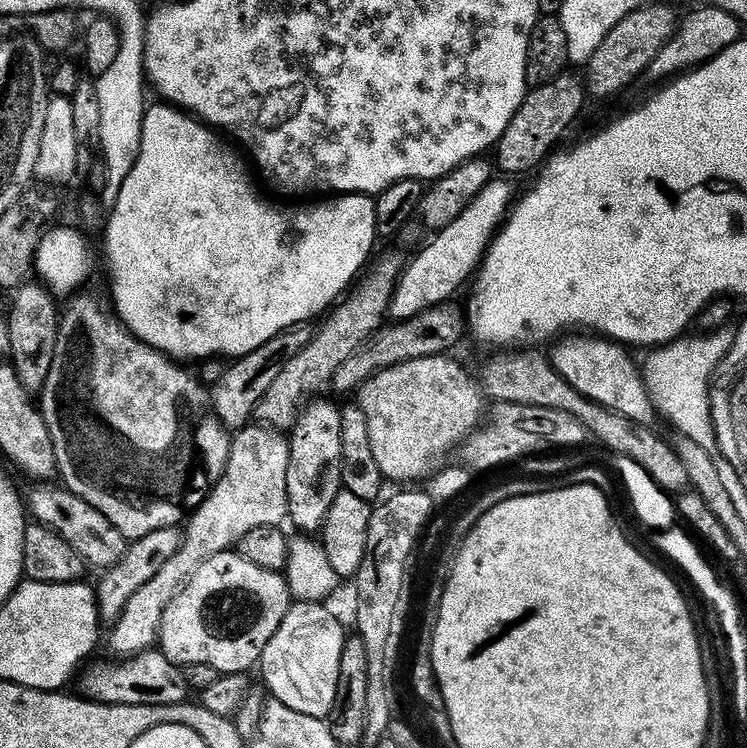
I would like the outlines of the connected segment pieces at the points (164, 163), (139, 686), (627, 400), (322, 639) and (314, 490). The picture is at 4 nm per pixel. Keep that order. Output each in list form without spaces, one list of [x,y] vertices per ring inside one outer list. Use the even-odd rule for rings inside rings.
[[[156,102],[153,108],[151,105],[144,113],[140,153],[134,166],[130,166],[130,174],[126,174],[115,202],[110,206],[109,212],[112,213],[109,214],[108,225],[104,228],[104,260],[108,263],[108,280],[112,283],[110,303],[116,315],[143,344],[165,352],[177,362],[204,360],[207,356],[244,356],[278,333],[285,332],[287,328],[303,325],[311,316],[319,317],[357,279],[358,273],[369,259],[368,251],[371,250],[372,243],[377,243],[378,240],[374,222],[376,201],[371,195],[336,194],[331,198],[317,199],[320,200],[317,204],[292,202],[289,208],[271,204],[268,200],[260,200],[255,186],[252,185],[252,176],[248,173],[247,166],[240,161],[239,154],[220,136],[223,135],[219,131],[167,102]]]
[[[158,650],[135,652],[116,663],[120,664],[89,663],[79,673],[79,691],[87,699],[103,704],[182,704],[189,699],[190,689],[183,667],[170,662],[170,658]]]
[[[564,334],[552,346],[550,359],[556,372],[562,374],[588,400],[639,424],[655,425],[655,420],[658,420],[657,405],[644,384],[641,365],[632,361],[632,356],[628,353],[631,351],[625,345],[599,334]]]
[[[296,600],[289,603],[278,630],[266,642],[258,661],[258,672],[264,675],[263,687],[278,702],[298,710],[298,714],[327,717],[334,702],[334,686],[338,686],[338,657],[346,629],[323,603],[314,600]]]
[[[313,398],[296,415],[287,433],[288,465],[286,466],[287,519],[304,534],[319,533],[326,510],[334,502],[334,494],[342,487],[342,418],[341,405],[332,400]]]

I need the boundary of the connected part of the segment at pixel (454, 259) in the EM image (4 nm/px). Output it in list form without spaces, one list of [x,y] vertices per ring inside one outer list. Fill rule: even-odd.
[[[499,178],[489,180],[486,186],[482,186],[482,190],[478,190],[478,194],[474,194],[472,201],[464,207],[462,214],[458,214],[458,218],[454,218],[454,222],[450,222],[439,232],[435,233],[431,237],[432,241],[413,260],[409,259],[405,263],[403,272],[396,280],[394,294],[388,303],[387,315],[393,321],[405,320],[422,310],[434,307],[436,304],[451,301],[453,299],[452,295],[464,283],[464,287],[469,283],[470,277],[475,273],[484,253],[488,250],[488,243],[496,235],[496,229],[504,223],[514,203],[512,188],[507,184],[509,181],[507,179],[504,180],[499,180]]]

